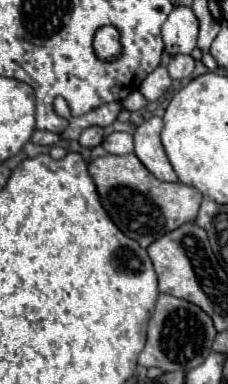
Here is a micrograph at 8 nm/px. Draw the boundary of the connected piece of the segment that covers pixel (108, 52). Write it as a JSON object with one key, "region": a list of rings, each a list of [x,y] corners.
{"region":[[[102,26],[94,36],[94,50],[102,60],[114,60],[122,52],[120,34],[114,26]]]}

